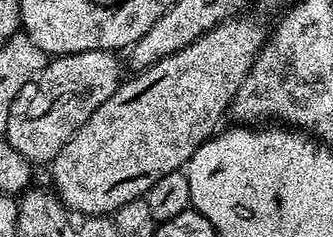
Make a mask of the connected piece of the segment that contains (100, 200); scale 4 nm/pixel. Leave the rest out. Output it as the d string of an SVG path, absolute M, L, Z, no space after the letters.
M247 16L227 18L193 40L193 44L181 48L181 52L165 56L146 70L138 71L134 75L136 78L128 77L117 92L113 92L113 96L109 96L109 100L105 100L105 104L77 128L65 148L61 148L49 164L50 185L68 210L77 214L114 215L115 211L129 204L129 200L144 197L161 176L169 176L169 172L186 167L193 152L216 133L215 125L222 120L223 114L225 118L241 80L249 76L259 49L267 41L268 31L263 30L262 24L255 18L243 17Z

